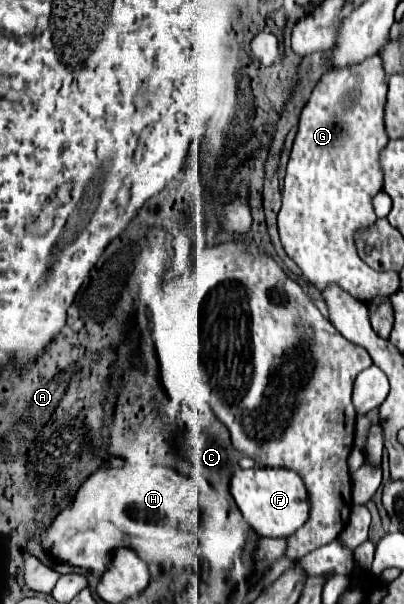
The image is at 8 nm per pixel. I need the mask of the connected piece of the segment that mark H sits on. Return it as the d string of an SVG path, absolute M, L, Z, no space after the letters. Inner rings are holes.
M119 466L119 468L101 468L81 484L77 498L57 514L57 518L43 530L41 546L57 562L85 568L101 576L109 568L109 558L115 548L131 548L141 560L163 564L169 560L175 568L193 568L197 560L197 488L191 478L175 472L167 466Z

